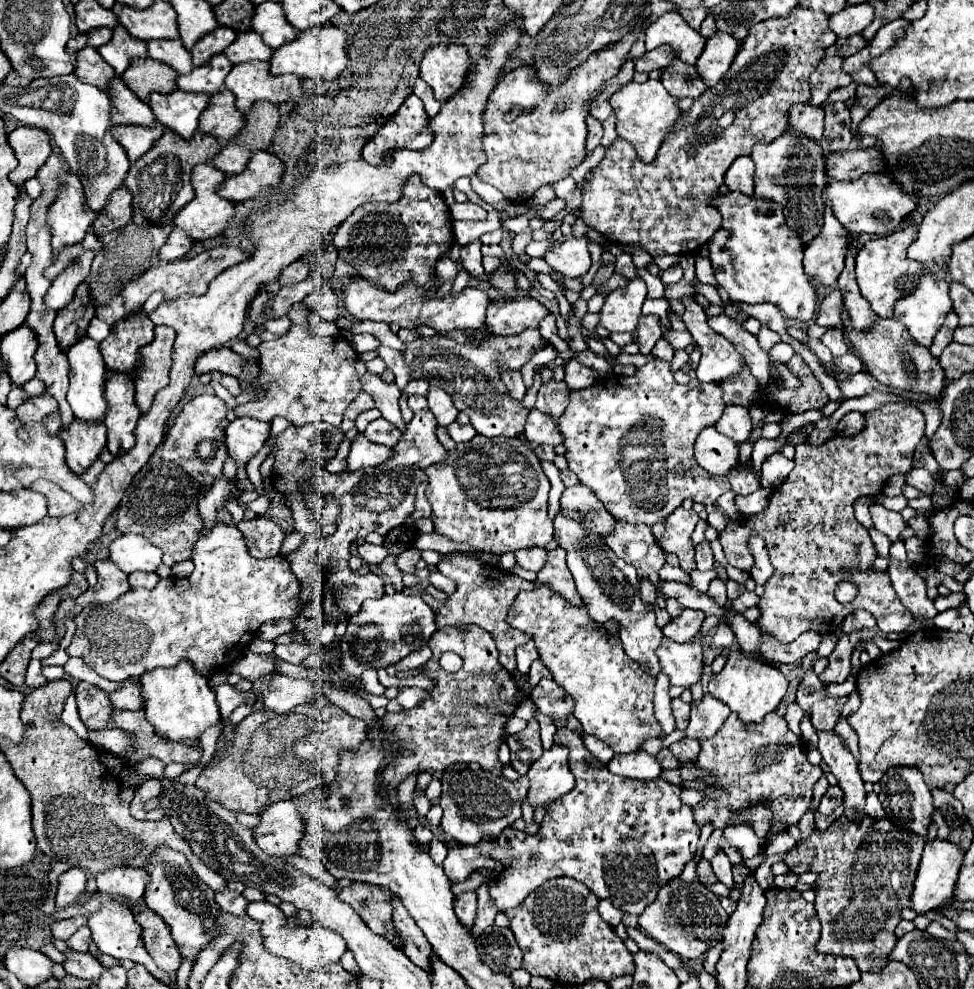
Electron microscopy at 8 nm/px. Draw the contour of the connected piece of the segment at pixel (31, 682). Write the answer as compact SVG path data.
M30 659L28 673L26 673L26 685L36 689L36 687L40 687L44 683L46 683L46 677L42 675L42 663L38 659Z

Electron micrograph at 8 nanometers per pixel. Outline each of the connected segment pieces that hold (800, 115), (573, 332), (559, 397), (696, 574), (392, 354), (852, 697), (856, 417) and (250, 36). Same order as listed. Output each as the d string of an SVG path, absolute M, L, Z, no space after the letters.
M808 103L792 105L790 127L804 133L810 139L820 139L824 131L824 107L812 107Z
M570 311L570 329L568 329L568 333L570 333L570 348L568 351L560 353L558 352L557 357L568 361L572 359L576 354L584 351L584 349L588 349L588 345L586 345L586 341L584 341L584 337L582 337L582 333L580 333L580 325L578 325L578 319L574 317L574 313Z
M550 379L548 383L544 383L538 391L538 401L536 401L536 407L542 411L542 413L548 413L548 415L554 415L554 417L560 417L568 405L568 387L566 385L558 385L554 379Z
M715 568L705 572L701 572L698 569L692 569L689 586L695 588L699 592L706 593L710 582L717 577L718 575Z
M382 345L382 347L378 349L378 353L382 355L382 361L388 365L388 369L394 373L396 385L404 391L404 387L406 387L408 381L410 381L410 369L408 369L408 365L404 363L404 357L400 355L400 351Z
M852 692L849 695L847 702L845 703L842 709L841 716L843 718L848 718L850 714L855 712L860 707L860 704L861 701L858 692Z
M856 411L849 412L839 421L837 432L841 435L856 435L862 431L865 422L864 414Z
M256 31L238 33L236 41L226 47L224 55L234 63L248 63L248 61L270 61L272 49L264 45L262 37Z

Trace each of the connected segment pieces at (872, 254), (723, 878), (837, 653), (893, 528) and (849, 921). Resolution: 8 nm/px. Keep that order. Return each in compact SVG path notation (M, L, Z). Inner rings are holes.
M906 225L904 229L892 235L866 241L856 255L856 281L858 281L860 293L880 317L893 317L896 301L912 293L912 289L916 289L916 281L920 281L922 265L908 259L906 255L906 249L916 239L916 233L918 233L916 225Z
M722 849L714 855L714 859L712 859L712 869L714 869L714 873L716 873L716 877L718 877L720 883L724 883L726 887L732 887L732 885L734 885L734 881L732 881L732 865L730 865L730 861L728 861L728 857L724 855Z
M852 631L844 637L840 637L838 645L834 647L832 655L828 657L830 665L828 665L828 671L824 671L820 675L820 681L824 683L838 683L838 681L844 681L848 675L850 675L850 657L852 657L852 651L856 647L856 643L862 639L862 631Z
M870 505L870 515L872 515L872 521L874 521L874 529L888 535L888 539L892 543L896 543L900 539L900 533L904 531L906 523L902 521L902 515L896 513L896 511L888 511L886 507L882 505Z
M840 817L826 831L814 827L806 843L790 849L784 855L784 863L792 873L812 871L818 875L814 893L822 937L816 949L852 957L860 971L880 971L896 945L894 929L902 919L900 911L912 903L912 881L916 881L924 845L924 837L896 829L886 817L868 817L862 823Z

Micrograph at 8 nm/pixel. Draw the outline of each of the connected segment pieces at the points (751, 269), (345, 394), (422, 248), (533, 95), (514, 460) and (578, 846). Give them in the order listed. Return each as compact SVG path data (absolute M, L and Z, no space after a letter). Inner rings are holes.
M736 191L726 197L716 197L714 205L724 219L722 229L716 231L710 241L710 261L718 285L722 285L736 303L772 303L788 319L802 325L812 323L818 283L804 273L804 243L800 235L786 225L780 205Z
M294 303L288 311L292 323L288 333L276 341L266 341L258 345L260 383L266 389L266 397L238 405L234 409L236 417L252 417L263 422L270 422L274 417L284 417L296 427L314 421L326 421L334 427L340 427L346 407L358 397L362 389L354 371L358 355L352 349L352 343L340 335L314 337L308 325L308 315L310 307L306 303ZM322 359L330 367L322 367Z
M416 175L404 183L400 201L362 205L344 221L344 225L338 225L334 235L338 257L350 263L360 277L374 281L388 291L396 291L410 281L420 287L426 285L434 277L436 261L450 253L454 241L450 211L442 193L428 189Z
M642 21L640 25L636 25L636 27L634 27L636 33L628 33L628 37L624 37L624 41L618 41L616 45L610 45L608 49L602 49L600 53L594 53L592 57L588 57L588 61L584 61L584 63L580 63L576 69L572 69L572 71L568 73L566 81L562 81L558 87L552 87L552 89L550 89L550 87L546 87L544 83L540 83L540 79L536 77L536 71L534 71L530 65L524 65L524 67L518 67L518 69L512 69L510 73L506 73L504 79L500 79L500 83L496 85L496 89L492 91L492 95L488 97L488 103L486 103L486 111L484 111L484 149L486 149L488 159L486 159L486 163L476 171L476 175L478 175L484 183L490 183L490 185L496 187L498 191L502 191L502 195L504 195L506 199L510 199L510 201L526 201L528 197L534 195L534 191L536 191L538 187L548 185L548 183L556 183L556 181L568 177L570 171L572 171L576 165L580 165L580 163L584 161L584 157L586 157L586 155L584 155L584 143L586 143L586 117L590 115L590 105L600 97L600 91L604 89L606 81L612 79L612 77L622 69L624 57L628 55L630 47L636 43L638 35L642 33L642 25L644 25L644 21Z
M480 437L458 443L448 459L426 469L434 529L454 543L468 543L484 553L544 547L552 539L548 517L550 481L538 457L520 439Z
M568 727L556 731L554 743L570 749L570 769L576 775L576 785L566 797L562 797L560 801L554 801L548 807L534 843L524 843L523 840L527 835L508 826L502 831L502 835L494 839L492 836L484 835L479 844L458 845L451 848L443 862L444 873L450 877L452 883L460 883L472 871L490 869L492 871L490 897L500 911L520 905L528 897L528 893L532 893L536 887L540 887L548 879L572 877L586 883L596 897L612 901L612 905L622 909L624 913L640 915L656 899L656 893L662 889L662 885L678 877L684 865L696 853L700 827L692 817L692 807L682 803L680 799L682 789L678 785L672 785L660 777L638 781L638 779L628 779L628 777L610 773L604 763L600 763L590 755L582 737ZM517 840L522 841L522 845L512 845Z

